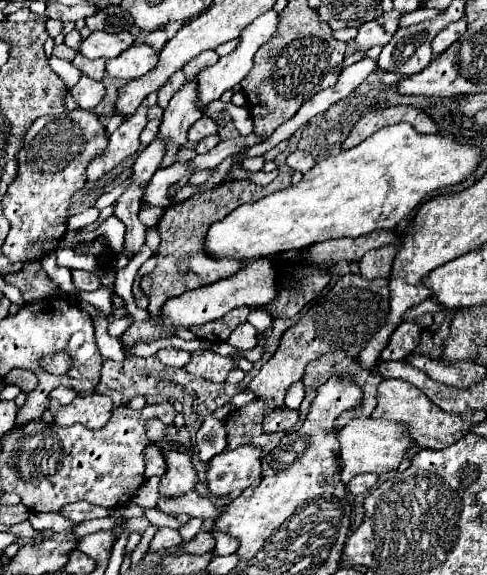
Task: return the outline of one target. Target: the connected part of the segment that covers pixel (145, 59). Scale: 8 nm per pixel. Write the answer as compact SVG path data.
M140 42L132 44L120 56L106 60L106 72L120 80L134 80L150 72L156 66L156 62L158 62L158 52L152 46Z

